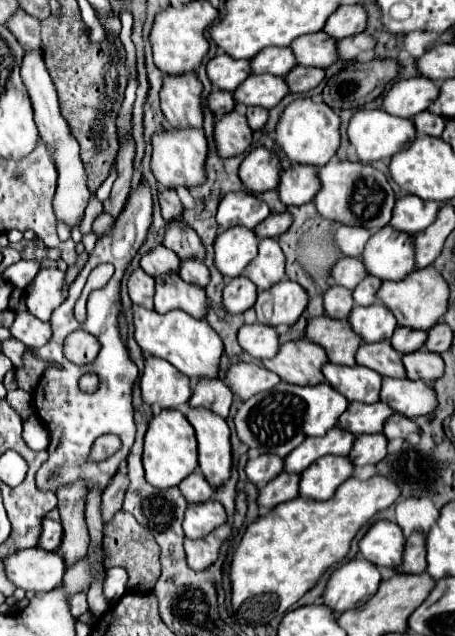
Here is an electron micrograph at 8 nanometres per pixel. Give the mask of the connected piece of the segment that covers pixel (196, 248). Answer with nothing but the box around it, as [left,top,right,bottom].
[163,219,205,259]

